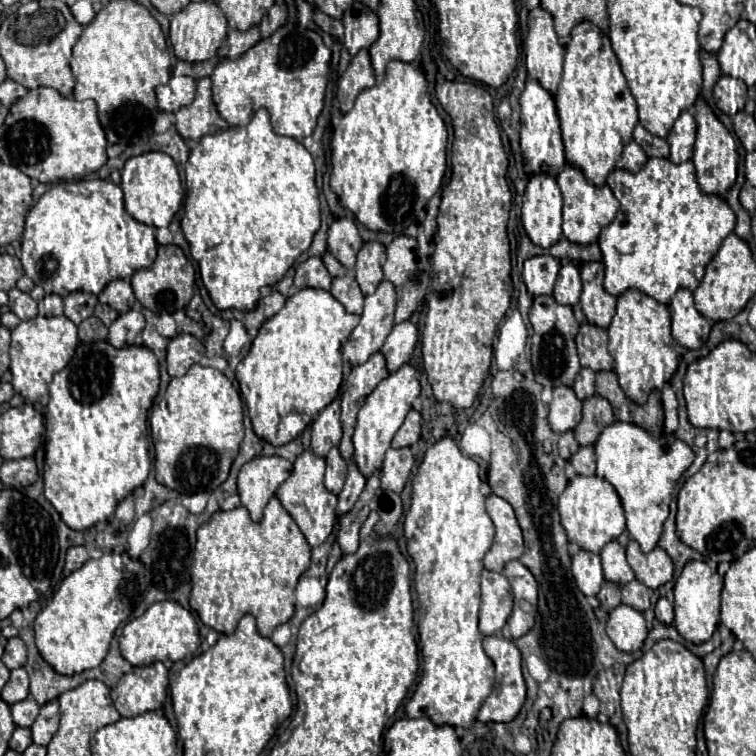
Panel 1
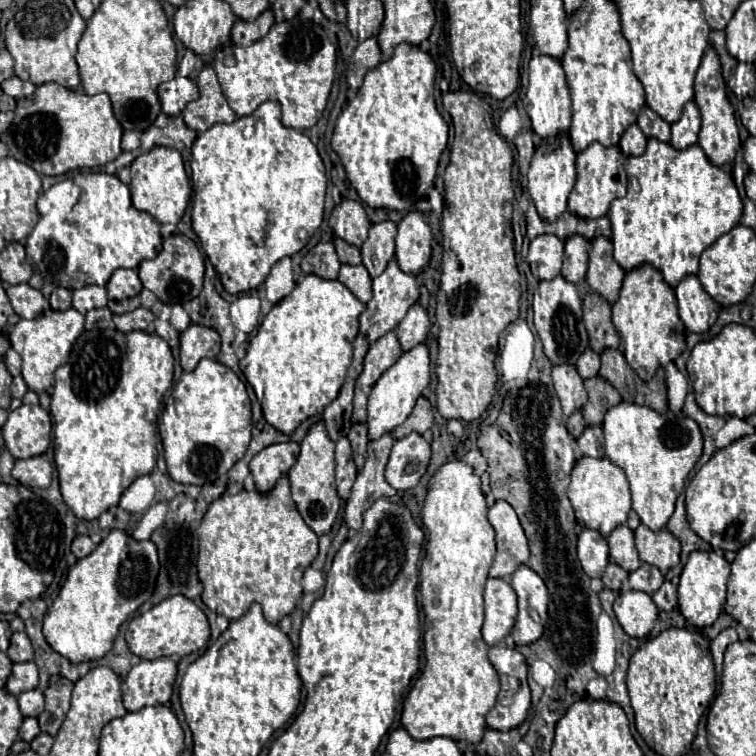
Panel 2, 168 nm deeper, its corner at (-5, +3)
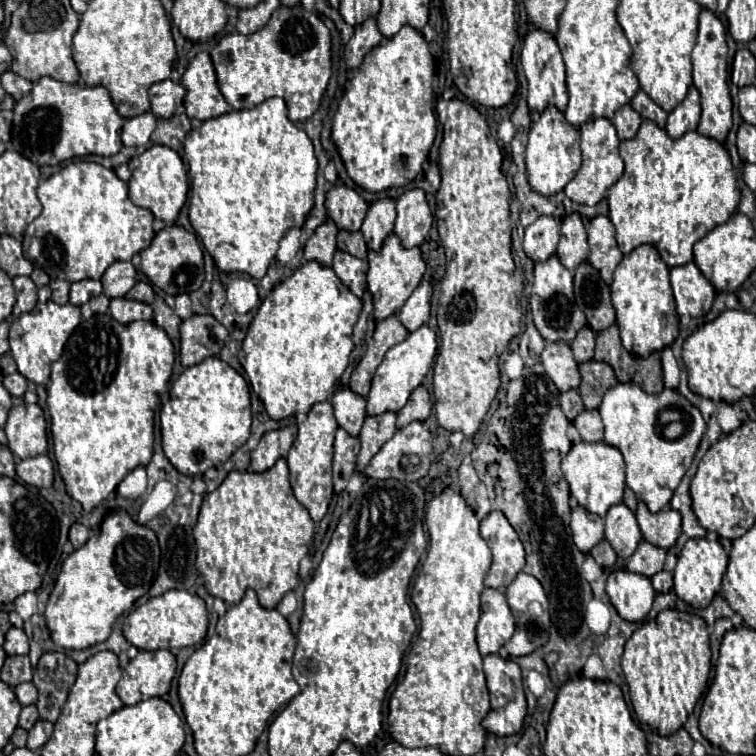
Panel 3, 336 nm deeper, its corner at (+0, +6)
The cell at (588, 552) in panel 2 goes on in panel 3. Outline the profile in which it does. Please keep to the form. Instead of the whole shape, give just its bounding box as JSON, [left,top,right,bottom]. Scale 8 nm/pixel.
[570,508,604,554]

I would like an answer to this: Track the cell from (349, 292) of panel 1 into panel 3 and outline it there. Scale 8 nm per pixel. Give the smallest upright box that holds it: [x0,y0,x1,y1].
[332,252,368,298]

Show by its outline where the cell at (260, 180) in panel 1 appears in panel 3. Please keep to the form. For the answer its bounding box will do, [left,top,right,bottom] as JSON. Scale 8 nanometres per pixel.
[184,98,318,278]

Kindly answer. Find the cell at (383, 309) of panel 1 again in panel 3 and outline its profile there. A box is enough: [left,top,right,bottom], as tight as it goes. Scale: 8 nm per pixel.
[368,236,426,322]

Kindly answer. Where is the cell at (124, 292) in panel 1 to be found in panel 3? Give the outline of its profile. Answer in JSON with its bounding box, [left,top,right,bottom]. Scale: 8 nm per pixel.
[102,262,138,298]

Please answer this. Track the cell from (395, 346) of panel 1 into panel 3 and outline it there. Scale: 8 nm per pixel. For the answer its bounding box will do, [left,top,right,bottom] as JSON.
[398,282,432,332]

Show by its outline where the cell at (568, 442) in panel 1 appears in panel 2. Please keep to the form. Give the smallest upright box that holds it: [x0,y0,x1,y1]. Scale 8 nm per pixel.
[567,411,587,437]

